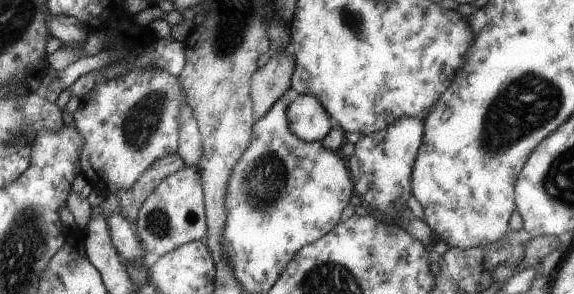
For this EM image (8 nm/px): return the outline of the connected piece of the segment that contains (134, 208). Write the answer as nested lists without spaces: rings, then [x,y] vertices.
[[[165,155],[157,159],[140,179],[126,191],[119,191],[116,195],[120,202],[120,213],[131,222],[135,222],[139,216],[143,204],[147,202],[149,195],[164,182],[171,174],[175,174],[185,166],[184,159],[179,155]]]

